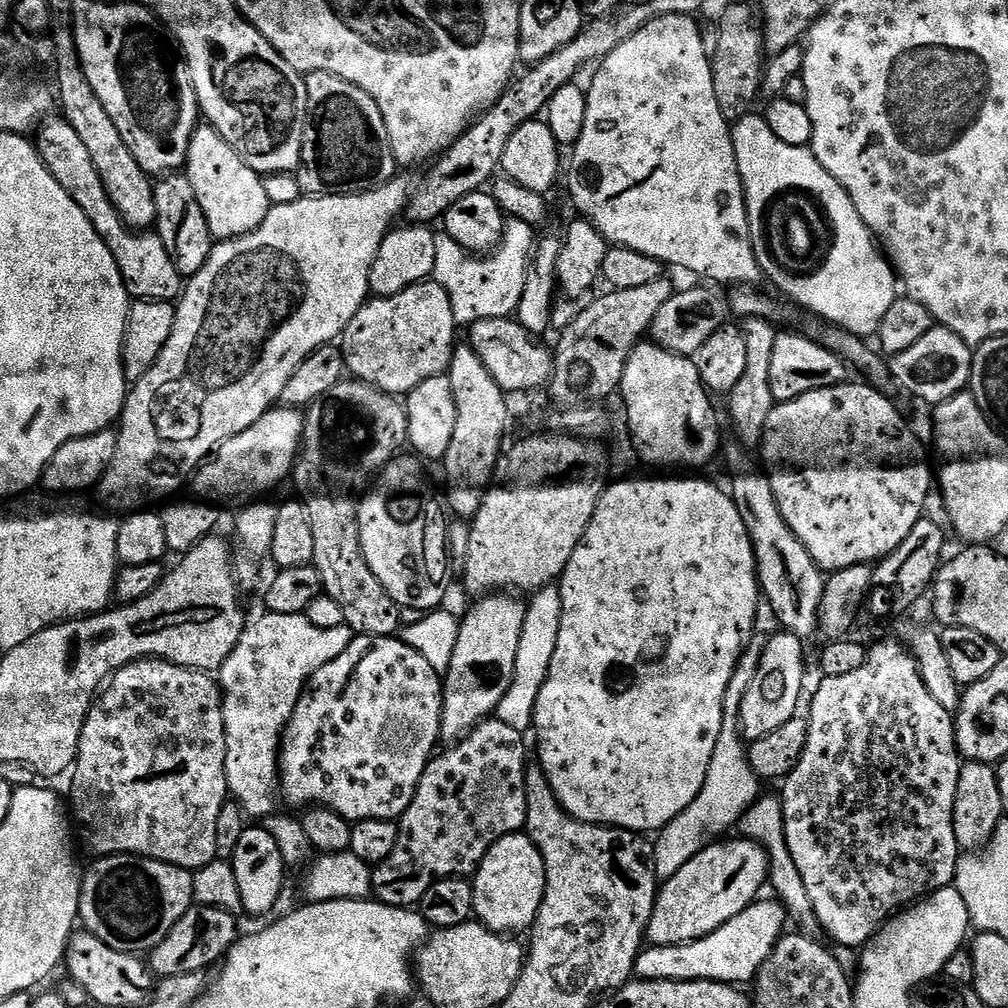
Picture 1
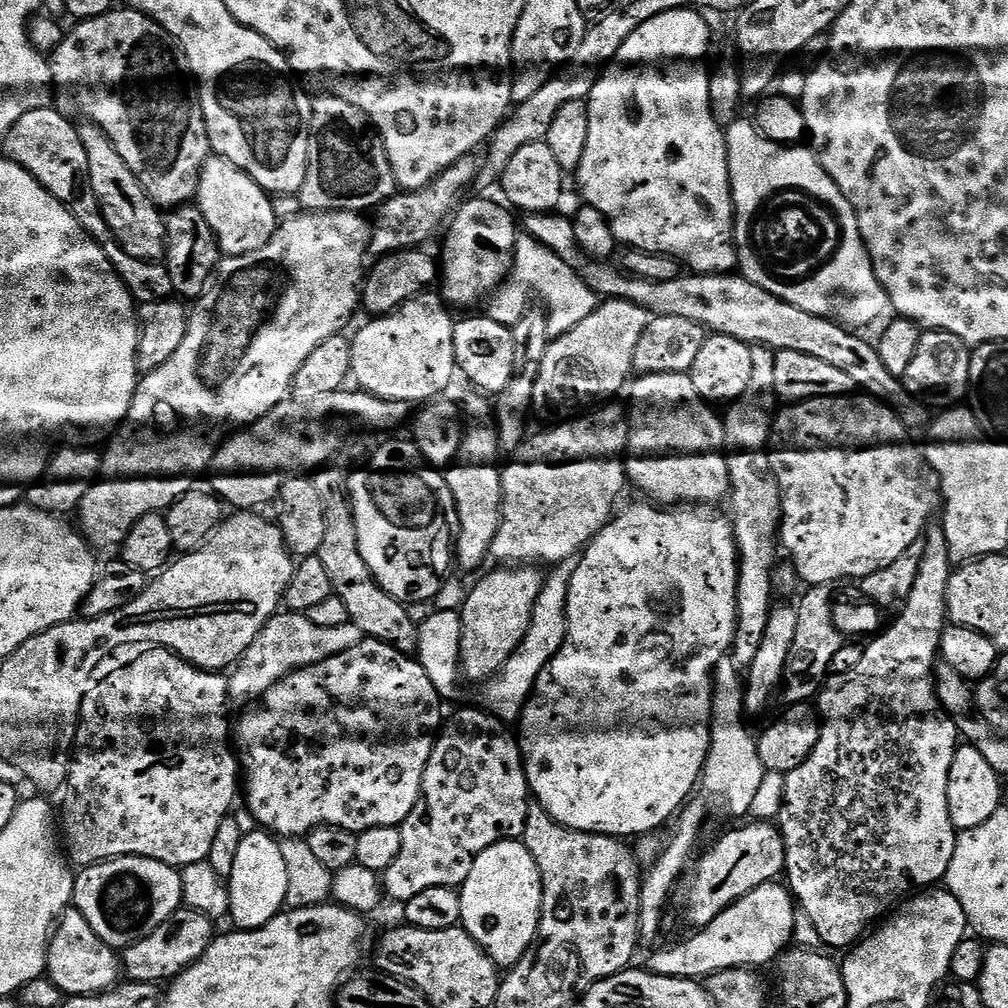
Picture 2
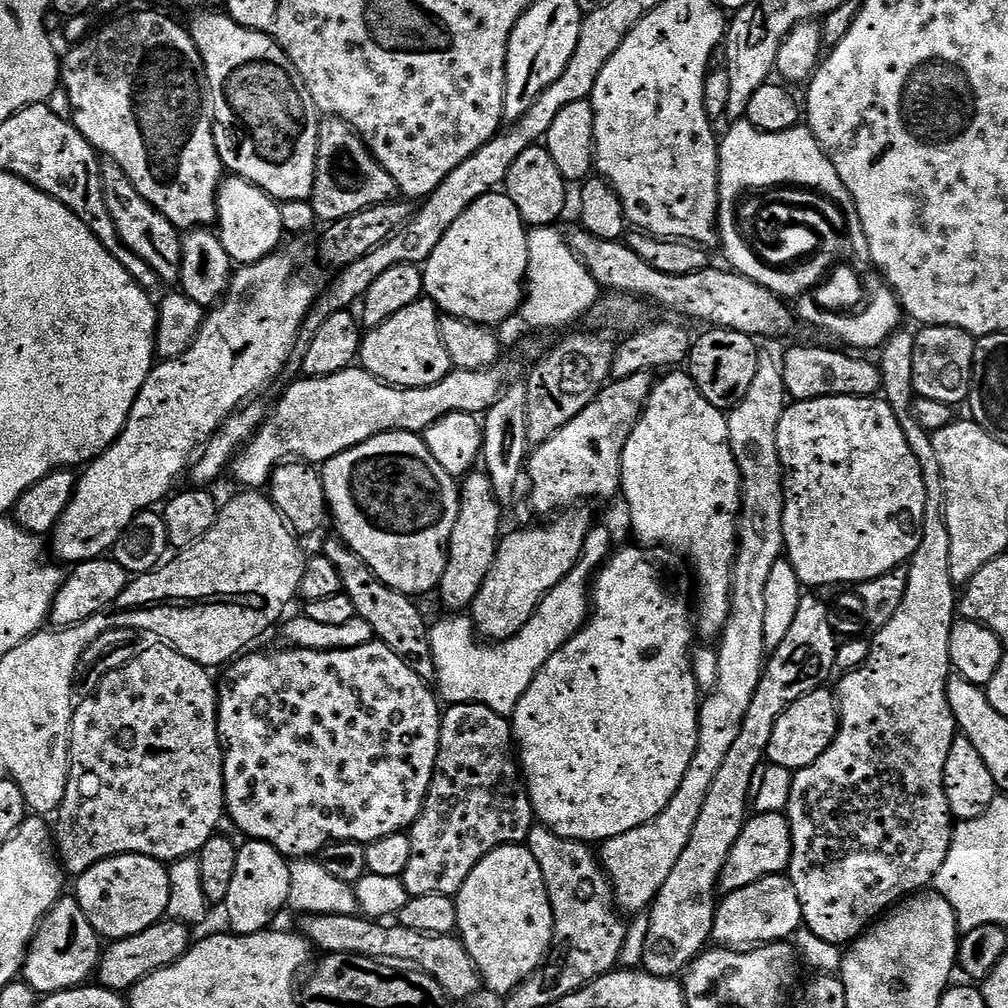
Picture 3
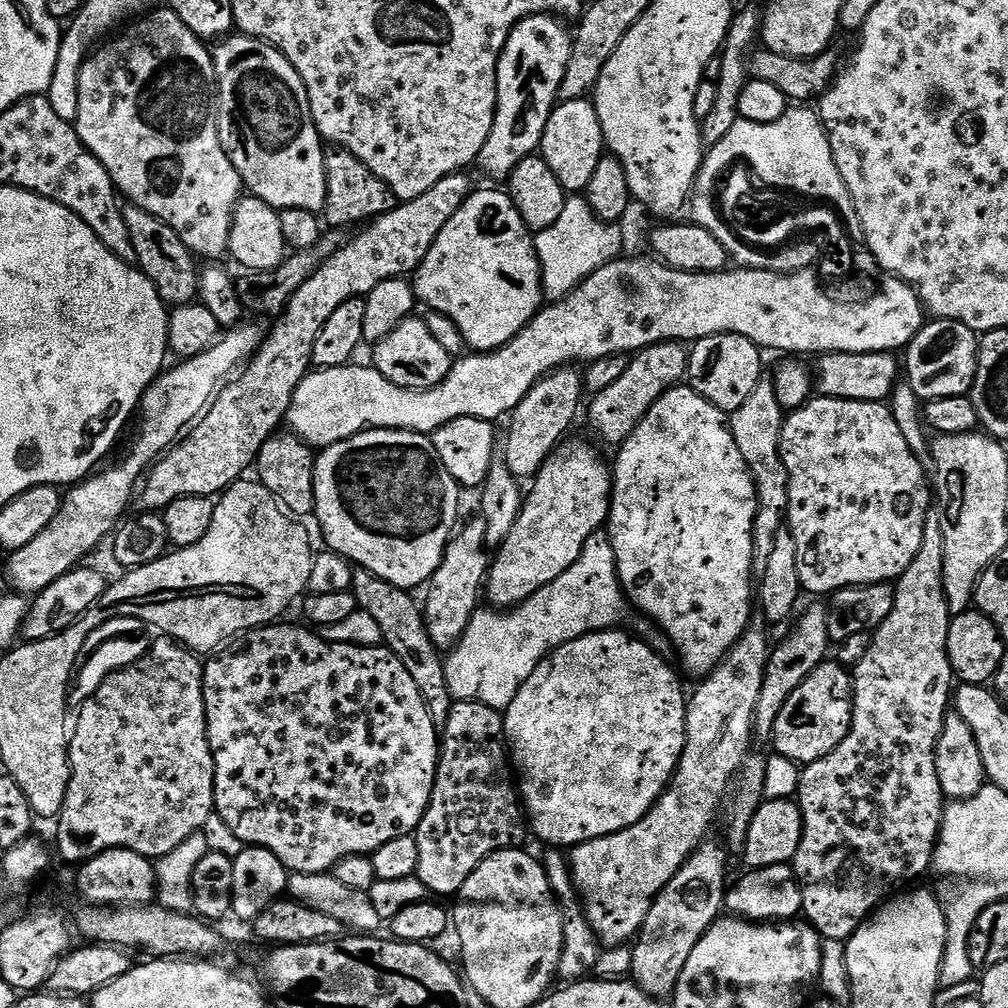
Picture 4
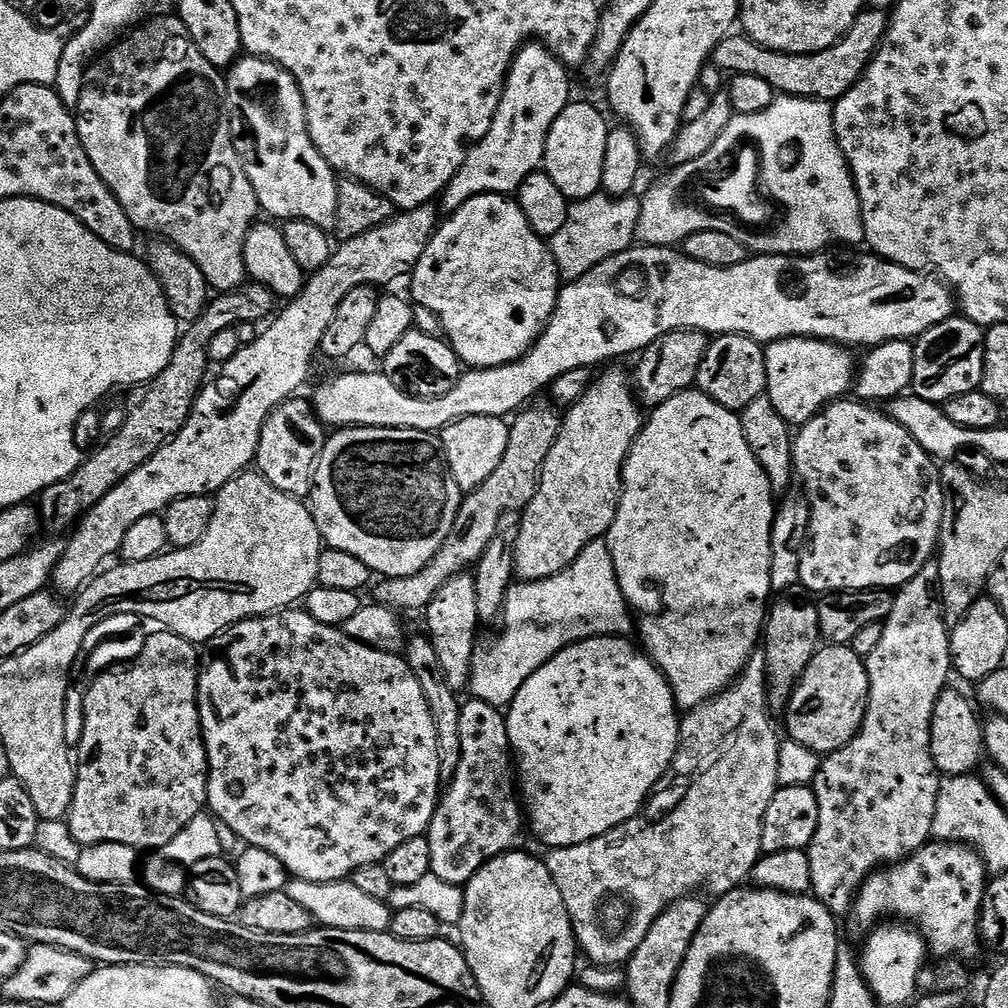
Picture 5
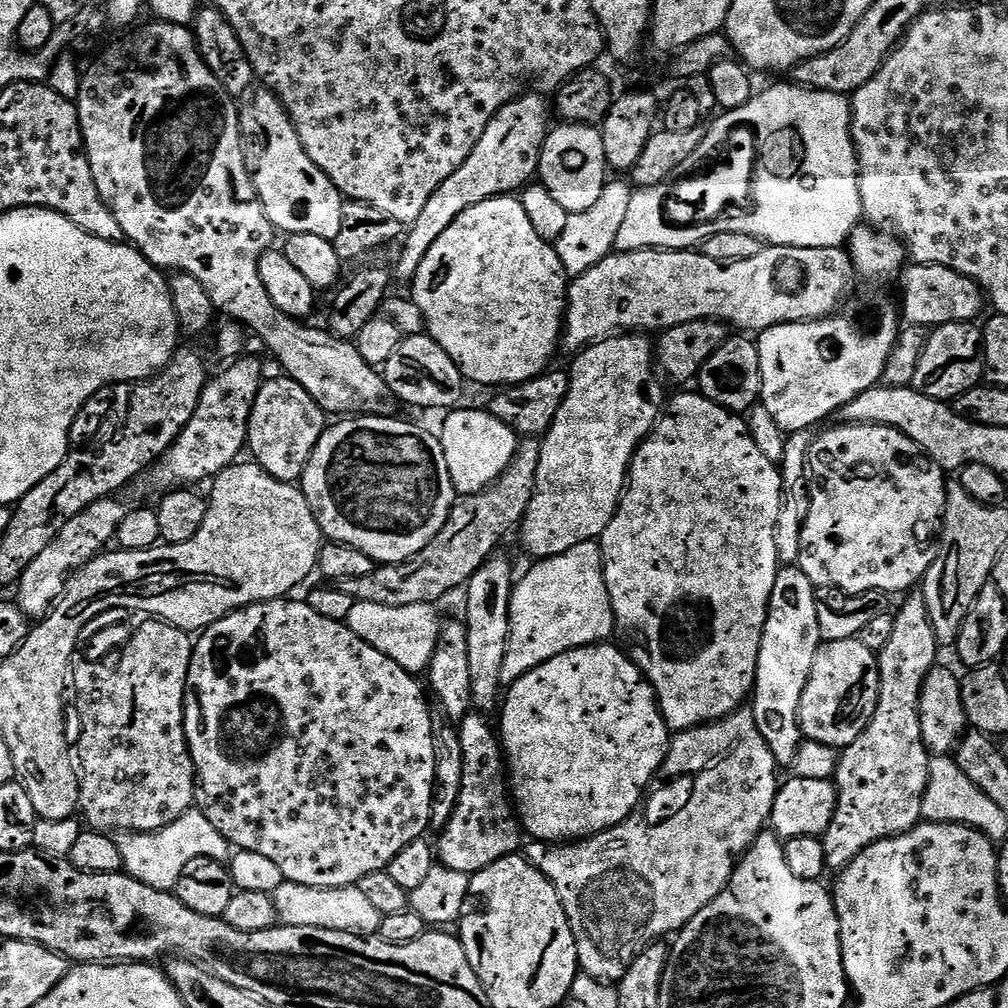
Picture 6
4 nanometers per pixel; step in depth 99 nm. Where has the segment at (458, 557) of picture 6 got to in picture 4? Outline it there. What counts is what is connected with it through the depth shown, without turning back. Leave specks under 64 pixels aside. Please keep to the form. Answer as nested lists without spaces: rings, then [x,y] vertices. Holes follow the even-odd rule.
[[[565,366],[543,376],[510,413],[512,426],[508,430],[508,442],[502,446],[502,458],[517,478],[537,476],[549,456],[561,447],[565,439],[563,436],[571,430],[576,415],[579,412],[581,415],[580,399],[585,399],[586,393],[583,375],[576,370],[575,367]]]

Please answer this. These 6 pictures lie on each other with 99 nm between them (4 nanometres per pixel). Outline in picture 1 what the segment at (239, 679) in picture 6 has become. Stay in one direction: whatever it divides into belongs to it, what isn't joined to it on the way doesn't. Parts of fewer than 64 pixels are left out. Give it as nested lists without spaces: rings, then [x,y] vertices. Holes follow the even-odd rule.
[[[357,635],[350,642],[350,646],[346,646],[346,650],[342,650],[342,654],[338,654],[338,658],[334,658],[329,664],[318,669],[310,681],[310,687],[304,694],[304,697],[301,695],[297,699],[296,709],[282,737],[279,795],[282,797],[283,803],[285,800],[286,803],[300,808],[299,810],[307,809],[309,806],[333,808],[335,812],[342,814],[342,818],[346,818],[350,822],[358,820],[399,821],[418,790],[418,782],[422,778],[429,760],[437,751],[436,744],[441,743],[440,715],[444,705],[444,685],[441,673],[434,666],[430,666],[430,662],[426,662],[426,658],[422,658],[422,654],[418,654],[418,650],[405,644],[403,639],[396,636]]]

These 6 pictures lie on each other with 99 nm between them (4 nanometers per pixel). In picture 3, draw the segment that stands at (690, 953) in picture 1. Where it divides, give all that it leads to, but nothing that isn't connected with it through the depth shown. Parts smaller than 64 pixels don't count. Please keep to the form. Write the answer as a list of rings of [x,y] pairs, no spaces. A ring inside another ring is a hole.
[[[787,875],[767,876],[742,890],[727,893],[716,905],[712,940],[717,945],[737,950],[755,948],[761,944],[778,944],[795,937],[804,923],[802,906]]]

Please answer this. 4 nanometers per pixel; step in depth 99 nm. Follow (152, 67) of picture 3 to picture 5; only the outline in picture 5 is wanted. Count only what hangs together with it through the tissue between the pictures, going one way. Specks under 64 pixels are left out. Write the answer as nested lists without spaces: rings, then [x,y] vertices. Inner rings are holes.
[[[169,14],[169,16],[160,16],[157,20],[154,19],[148,18],[139,26],[133,27],[127,35],[116,40],[107,51],[96,56],[88,64],[82,82],[81,97],[78,98],[78,104],[74,109],[76,129],[94,170],[98,170],[102,182],[106,182],[106,186],[114,194],[114,198],[118,198],[126,218],[130,218],[132,227],[141,233],[152,232],[148,234],[155,234],[157,237],[169,240],[174,246],[178,246],[183,252],[190,254],[190,258],[194,258],[194,262],[198,262],[209,289],[220,294],[234,292],[246,280],[244,243],[252,225],[257,223],[258,216],[256,216],[256,212],[261,211],[261,206],[256,200],[254,186],[250,182],[250,178],[244,173],[240,156],[236,153],[236,144],[232,141],[232,135],[230,134],[228,114],[224,110],[226,80],[221,69],[215,68],[213,64],[206,62],[206,58],[202,58],[198,46],[194,46],[194,42],[188,37],[186,26],[179,16]]]

